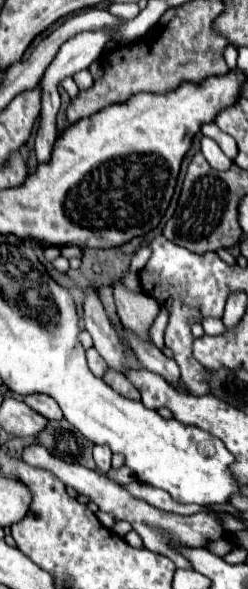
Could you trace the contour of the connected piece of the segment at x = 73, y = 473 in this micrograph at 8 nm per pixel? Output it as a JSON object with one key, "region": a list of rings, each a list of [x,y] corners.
{"region":[[[32,444],[24,450],[24,460],[30,464],[30,466],[36,466],[36,468],[42,468],[42,470],[48,470],[52,472],[56,478],[60,478],[66,486],[72,486],[76,488],[80,494],[84,496],[90,496],[90,500],[94,504],[98,504],[100,510],[104,512],[112,512],[118,520],[128,520],[132,524],[132,528],[140,534],[142,542],[144,542],[144,548],[152,550],[152,552],[158,552],[162,556],[168,556],[178,568],[192,568],[190,562],[180,556],[178,550],[174,550],[176,546],[180,548],[192,548],[192,546],[198,546],[198,548],[206,548],[208,542],[214,542],[214,540],[220,540],[226,530],[220,522],[220,518],[214,514],[214,512],[198,512],[198,514],[192,514],[192,516],[180,516],[180,514],[170,514],[170,512],[164,512],[164,510],[158,510],[154,506],[150,506],[148,502],[140,500],[140,498],[134,498],[128,490],[124,490],[122,486],[118,486],[116,482],[108,480],[104,474],[96,472],[96,470],[88,470],[80,464],[68,464],[68,462],[62,462],[58,458],[54,458],[52,454],[46,452],[44,446],[40,444]]]}

